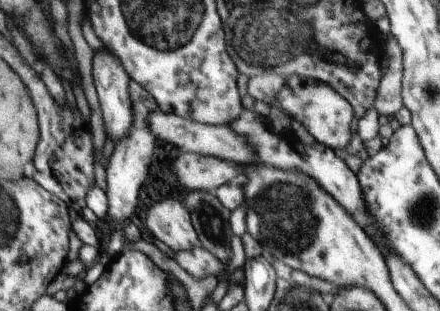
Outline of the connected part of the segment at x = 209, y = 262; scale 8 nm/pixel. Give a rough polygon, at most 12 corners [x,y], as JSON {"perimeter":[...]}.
{"perimeter":[[202,245],[174,259],[198,280],[218,277],[224,263]]}

